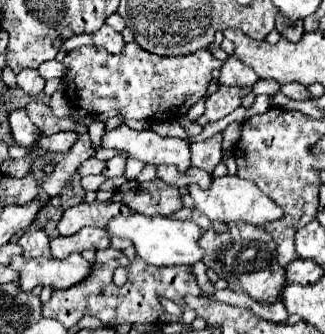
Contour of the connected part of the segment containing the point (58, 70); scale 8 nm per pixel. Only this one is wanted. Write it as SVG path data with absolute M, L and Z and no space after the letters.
M47 60L47 62L43 62L37 70L39 70L39 74L41 74L45 80L49 80L49 78L61 78L67 68L65 68L61 62L57 62L57 60Z

